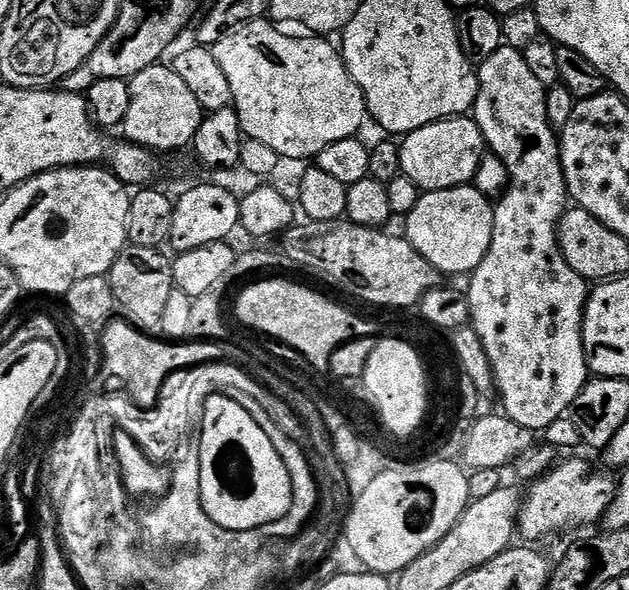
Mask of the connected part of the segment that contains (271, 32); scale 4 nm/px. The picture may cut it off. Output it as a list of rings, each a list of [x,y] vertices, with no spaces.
[[[261,20],[259,22],[248,22],[244,26],[238,26],[235,30],[228,31],[222,40],[218,40],[218,44],[211,46],[215,60],[222,66],[222,71],[230,80],[230,92],[232,93],[232,103],[240,121],[240,130],[244,133],[245,138],[253,138],[259,140],[261,144],[267,144],[268,147],[274,148],[274,152],[278,152],[281,159],[288,158],[308,158],[315,159],[316,155],[322,152],[322,148],[330,148],[330,144],[338,144],[338,140],[346,140],[347,138],[357,137],[364,126],[364,118],[369,117],[368,105],[364,99],[362,88],[358,88],[358,84],[350,76],[350,72],[346,68],[341,51],[331,46],[331,41],[325,40],[320,36],[304,36],[308,38],[291,38],[288,34],[283,34],[283,29],[277,28],[271,21]]]

